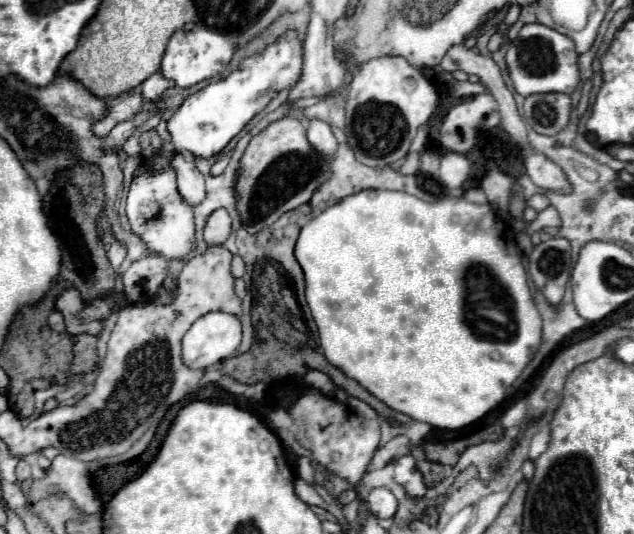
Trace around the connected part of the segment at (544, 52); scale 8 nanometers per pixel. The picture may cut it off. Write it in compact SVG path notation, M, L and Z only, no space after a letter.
M526 24L516 42L508 46L506 52L506 64L508 72L514 84L514 90L522 96L530 94L542 94L542 92L562 92L562 94L572 94L574 88L580 82L580 72L578 72L578 54L574 48L574 42L544 26L544 24Z

